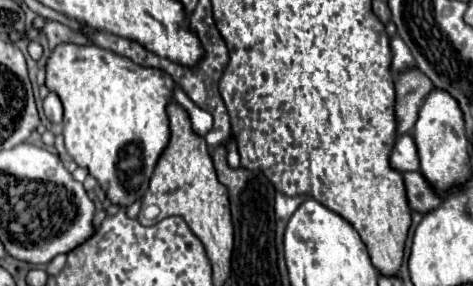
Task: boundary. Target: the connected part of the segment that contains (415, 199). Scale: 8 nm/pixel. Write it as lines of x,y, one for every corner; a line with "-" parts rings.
406,172
404,184
408,192
408,204
412,210
426,214
442,204
442,196
430,186
422,172

